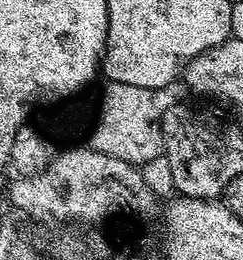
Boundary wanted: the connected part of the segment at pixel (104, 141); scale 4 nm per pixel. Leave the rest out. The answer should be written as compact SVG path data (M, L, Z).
M111 82L114 88L101 89L102 101L98 104L98 121L90 132L89 147L95 148L100 154L112 154L112 158L120 158L129 164L142 164L149 162L152 158L163 155L162 150L162 119L167 110L172 106L183 103L187 99L188 89L184 83L181 88L169 88L164 86L166 92L160 92L153 88L150 92L142 92L144 86L130 86L122 88L124 82Z

